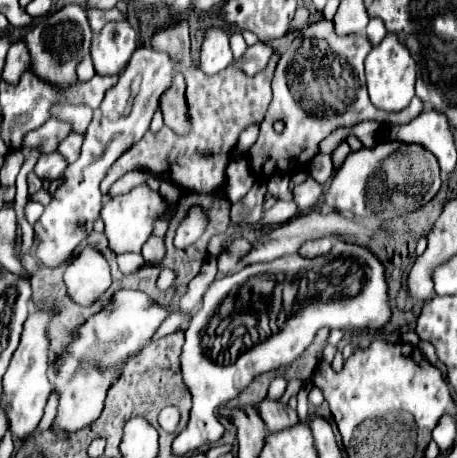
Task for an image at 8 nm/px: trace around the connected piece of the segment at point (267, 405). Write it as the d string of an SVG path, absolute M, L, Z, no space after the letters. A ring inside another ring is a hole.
M261 400L259 402L259 416L263 418L263 422L267 424L267 430L277 432L281 428L289 428L293 424L297 424L297 414L293 408L289 408L287 404L283 404L281 400Z

